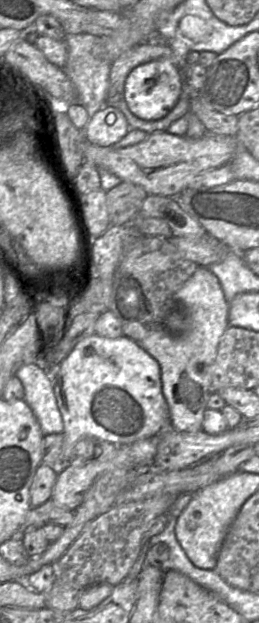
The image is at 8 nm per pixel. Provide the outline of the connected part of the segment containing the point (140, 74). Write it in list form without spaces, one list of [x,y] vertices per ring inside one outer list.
[[[171,51],[171,57],[164,57],[164,58],[160,58],[154,61],[150,61],[148,63],[144,63],[141,64],[137,67],[135,67],[127,76],[126,81],[125,81],[125,86],[124,86],[124,97],[125,97],[125,101],[127,103],[127,106],[129,108],[129,110],[138,118],[143,119],[143,120],[147,120],[147,121],[155,121],[155,120],[160,120],[163,117],[165,117],[176,105],[176,103],[179,100],[180,94],[181,94],[181,90],[182,90],[182,86],[183,86],[183,75],[181,73],[181,71],[178,69],[178,67],[176,66],[174,60],[172,59],[172,51]]]

